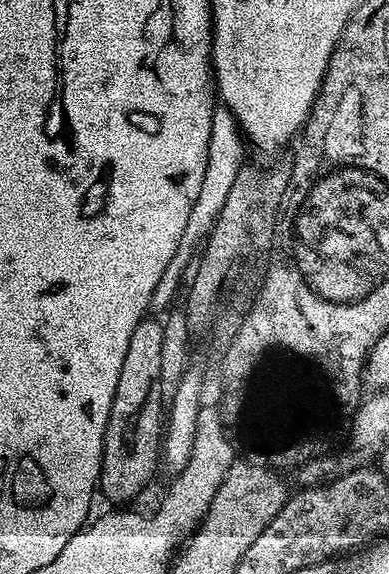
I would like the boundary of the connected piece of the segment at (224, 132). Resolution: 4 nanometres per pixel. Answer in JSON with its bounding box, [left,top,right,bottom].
[150,105,247,314]

